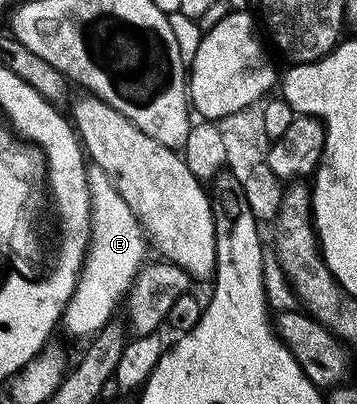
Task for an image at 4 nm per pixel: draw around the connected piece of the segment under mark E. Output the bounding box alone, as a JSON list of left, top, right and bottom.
[64,167,148,338]

